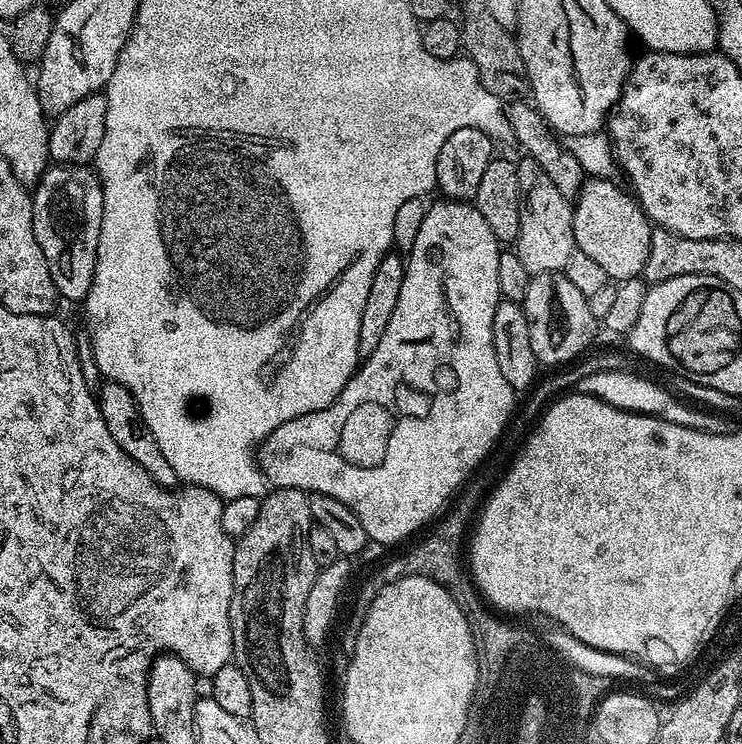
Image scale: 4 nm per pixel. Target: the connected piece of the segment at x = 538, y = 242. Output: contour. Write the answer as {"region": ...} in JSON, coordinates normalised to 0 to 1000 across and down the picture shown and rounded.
{"region":[[[714,212],[702,214],[695,220],[698,250],[701,251],[701,302],[693,337],[704,347],[704,358],[718,368],[724,366],[759,366],[768,341],[776,336],[774,320],[772,270],[764,269],[741,245],[741,238],[725,218]]]}

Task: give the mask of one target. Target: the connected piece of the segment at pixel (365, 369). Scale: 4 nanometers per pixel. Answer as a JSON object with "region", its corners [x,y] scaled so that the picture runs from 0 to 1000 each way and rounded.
{"region":[[[592,266],[575,276],[575,285],[569,296],[569,304],[563,308],[563,317],[558,320],[557,333],[547,340],[547,353],[544,356],[544,372],[542,374],[542,391],[536,395],[536,407],[531,411],[531,422],[526,427],[526,433],[520,437],[520,449],[515,449],[515,460],[509,460],[509,470],[504,470],[504,476],[495,480],[481,493],[480,501],[472,508],[472,513],[466,513],[466,519],[461,524],[461,530],[456,530],[456,535],[445,546],[439,546],[427,554],[418,556],[407,556],[402,562],[391,562],[391,567],[380,567],[380,573],[375,573],[375,578],[364,582],[353,595],[348,598],[348,622],[350,633],[354,634],[357,645],[361,647],[367,656],[404,656],[408,661],[416,664],[427,661],[429,664],[439,664],[445,669],[456,669],[456,675],[461,675],[466,680],[472,680],[472,685],[477,685],[477,691],[482,691],[482,702],[488,702],[488,707],[493,712],[497,727],[512,731],[534,731],[538,726],[544,726],[549,720],[555,720],[565,712],[570,704],[581,706],[600,687],[601,679],[627,655],[629,641],[647,624],[647,617],[656,610],[663,602],[663,595],[673,589],[679,581],[679,574],[685,570],[685,563],[690,559],[690,542],[698,538],[697,528],[691,527],[687,513],[682,513],[682,508],[677,508],[677,497],[671,497],[671,481],[666,476],[666,460],[663,458],[663,440],[666,438],[666,417],[674,410],[675,395],[671,390],[671,347],[677,337],[677,329],[670,323],[666,309],[660,309],[660,304],[655,298],[655,293],[650,293],[650,288],[644,288],[640,273],[629,269],[606,269],[602,266]]]}

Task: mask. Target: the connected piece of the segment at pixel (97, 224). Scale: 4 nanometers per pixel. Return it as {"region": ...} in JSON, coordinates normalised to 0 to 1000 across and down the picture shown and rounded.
{"region":[[[71,219],[59,230],[59,238],[46,249],[43,266],[43,292],[46,293],[46,320],[51,320],[51,331],[57,331],[57,341],[62,341],[62,358],[67,358],[67,374],[73,374],[73,384],[82,399],[112,406],[127,379],[127,363],[132,347],[132,320],[137,309],[137,250],[135,238],[123,224],[111,220]]]}

